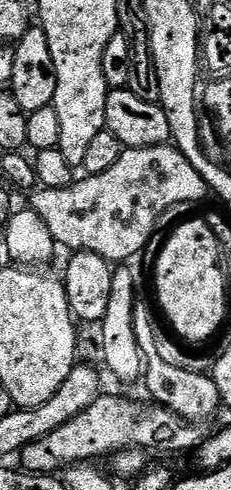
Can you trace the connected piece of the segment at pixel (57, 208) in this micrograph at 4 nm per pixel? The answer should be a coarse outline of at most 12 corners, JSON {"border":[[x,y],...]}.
{"border":[[174,145],[37,188],[59,248],[122,265],[208,188]]}

